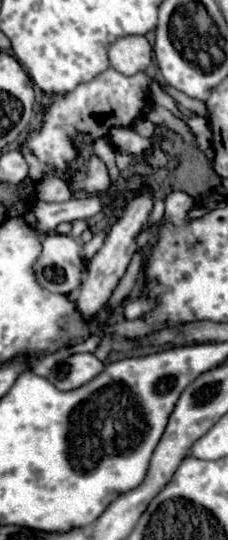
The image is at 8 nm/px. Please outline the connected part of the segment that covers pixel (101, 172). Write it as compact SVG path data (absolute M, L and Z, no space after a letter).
M95 154L89 158L89 168L87 172L73 172L69 176L69 184L77 190L85 190L85 192L107 192L111 186L111 180L107 176L107 166L103 164L101 158L97 158Z

